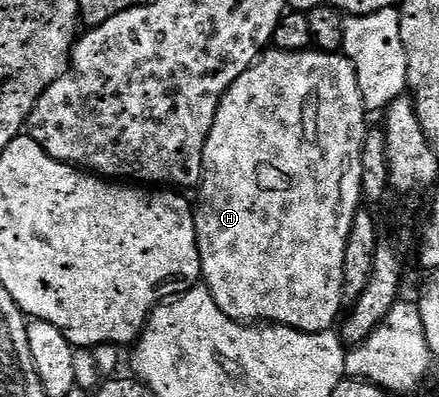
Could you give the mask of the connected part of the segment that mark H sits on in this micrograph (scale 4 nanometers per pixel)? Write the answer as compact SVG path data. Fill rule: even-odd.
M307 50L304 52L267 51L251 68L222 95L216 110L216 122L204 146L202 182L196 189L198 204L194 208L196 242L200 250L202 280L212 294L216 306L230 320L239 322L269 322L302 332L329 332L339 323L343 311L342 283L344 282L344 250L348 246L348 230L352 230L354 215L363 203L361 188L361 154L368 131L368 109L362 100L358 72L344 54Z

